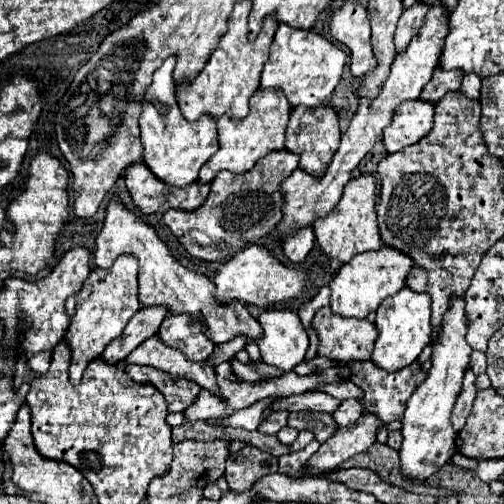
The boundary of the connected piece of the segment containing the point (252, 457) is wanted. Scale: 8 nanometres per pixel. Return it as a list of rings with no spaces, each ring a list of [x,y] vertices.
[[[247,446],[237,454],[231,454],[225,468],[225,480],[231,492],[245,492],[251,488],[261,476],[269,476],[277,472],[277,458],[255,448]]]

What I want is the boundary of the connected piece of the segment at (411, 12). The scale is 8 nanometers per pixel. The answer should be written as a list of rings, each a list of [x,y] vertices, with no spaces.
[[[415,4],[413,8],[407,8],[401,18],[399,18],[399,24],[397,24],[397,30],[395,30],[395,48],[397,52],[403,52],[409,44],[409,40],[417,34],[417,30],[421,28],[423,24],[423,18],[427,14],[429,6],[427,4]]]

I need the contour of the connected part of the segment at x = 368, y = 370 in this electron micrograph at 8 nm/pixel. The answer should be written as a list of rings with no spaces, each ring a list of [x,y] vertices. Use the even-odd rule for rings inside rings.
[[[351,360],[347,364],[347,368],[351,368],[351,382],[355,386],[359,386],[365,394],[365,404],[367,404],[367,412],[375,414],[383,424],[389,424],[393,420],[401,420],[403,418],[403,412],[405,412],[405,404],[409,400],[409,396],[415,392],[415,388],[425,380],[427,372],[421,370],[421,362],[413,362],[411,366],[399,370],[399,372],[385,372],[377,366],[373,366],[371,360],[367,362],[357,362],[357,360]]]

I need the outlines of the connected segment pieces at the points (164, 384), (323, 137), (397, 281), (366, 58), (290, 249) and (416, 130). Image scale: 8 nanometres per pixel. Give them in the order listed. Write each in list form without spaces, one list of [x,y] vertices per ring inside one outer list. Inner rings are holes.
[[[131,364],[127,366],[127,374],[139,384],[151,384],[157,390],[161,390],[169,406],[169,412],[183,412],[185,408],[189,408],[189,404],[197,400],[197,392],[201,390],[197,388],[197,384],[189,380],[173,380],[171,374],[149,366]]]
[[[297,106],[295,110],[291,110],[291,120],[287,126],[287,138],[285,138],[285,150],[299,154],[299,168],[309,172],[311,176],[321,178],[323,172],[327,170],[337,146],[341,140],[341,132],[339,132],[339,122],[337,122],[337,112],[329,106],[317,106],[317,108],[305,108],[305,106]]]
[[[383,246],[377,252],[363,252],[353,256],[347,264],[341,266],[337,276],[329,282],[331,288],[331,312],[343,318],[365,318],[369,312],[375,312],[379,304],[387,298],[399,292],[405,286],[405,278],[411,272],[413,260],[409,256],[403,256],[395,248]]]
[[[343,4],[333,12],[329,20],[331,36],[345,44],[351,52],[351,72],[353,76],[365,76],[377,64],[371,50],[371,26],[367,18],[367,10],[361,4]]]
[[[299,228],[297,232],[293,232],[293,236],[285,240],[283,252],[293,264],[301,264],[309,254],[309,250],[313,248],[313,240],[315,240],[315,234],[311,228]]]
[[[407,100],[393,112],[391,124],[383,130],[383,146],[387,154],[399,152],[423,136],[433,128],[433,104],[423,100]]]

